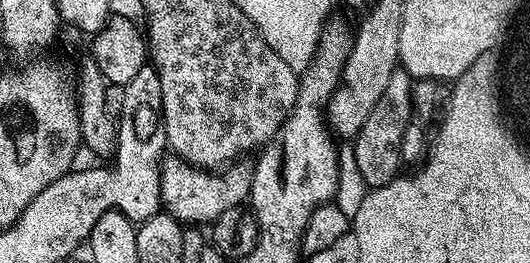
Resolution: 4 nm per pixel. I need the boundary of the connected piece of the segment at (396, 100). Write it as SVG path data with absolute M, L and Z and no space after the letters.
M398 70L390 74L390 83L382 98L378 98L378 106L366 118L362 130L354 137L354 147L358 158L358 170L362 170L362 178L368 183L369 189L386 186L401 175L400 147L404 144L404 135L408 132L408 123L413 123L412 85L413 77L407 72Z

